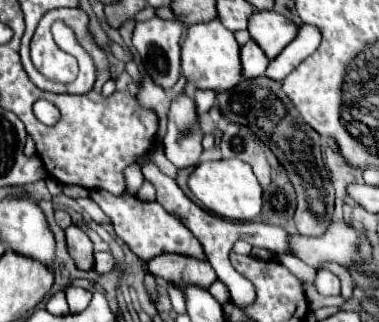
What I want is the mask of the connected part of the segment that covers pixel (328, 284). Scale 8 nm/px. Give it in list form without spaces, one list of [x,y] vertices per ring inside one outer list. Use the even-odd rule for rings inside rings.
[[[318,270],[316,276],[316,288],[324,296],[338,296],[340,294],[340,280],[328,270]]]

